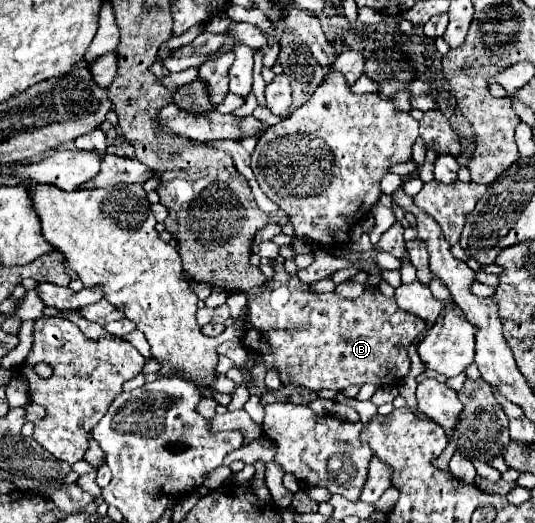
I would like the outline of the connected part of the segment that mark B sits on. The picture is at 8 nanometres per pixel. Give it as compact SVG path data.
M282 265L276 267L276 275L268 289L252 299L248 299L248 319L246 319L246 335L242 337L244 347L254 357L260 357L268 369L278 369L282 383L294 381L300 387L318 391L318 389L334 389L342 391L348 385L364 385L374 383L382 385L398 385L402 377L408 375L410 359L408 345L416 339L416 335L426 327L426 323L396 305L394 299L384 297L378 289L366 289L356 299L342 299L336 293L310 293L308 285L296 285L298 277L290 277Z

